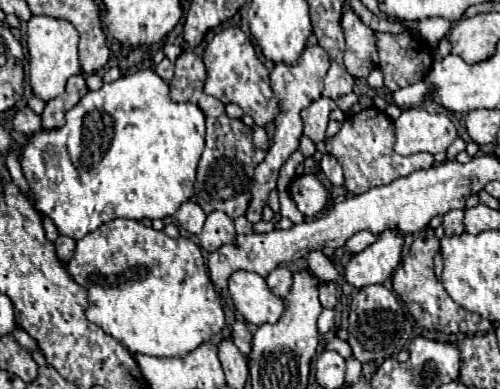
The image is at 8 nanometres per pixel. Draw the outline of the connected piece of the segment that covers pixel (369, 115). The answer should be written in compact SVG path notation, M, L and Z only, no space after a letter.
M366 108L358 114L348 116L342 122L342 128L326 140L326 152L330 152L344 168L344 186L350 194L362 194L374 186L382 186L392 182L398 176L408 176L414 170L430 168L434 164L434 156L420 152L412 156L400 156L394 152L394 122L386 116L386 112Z

